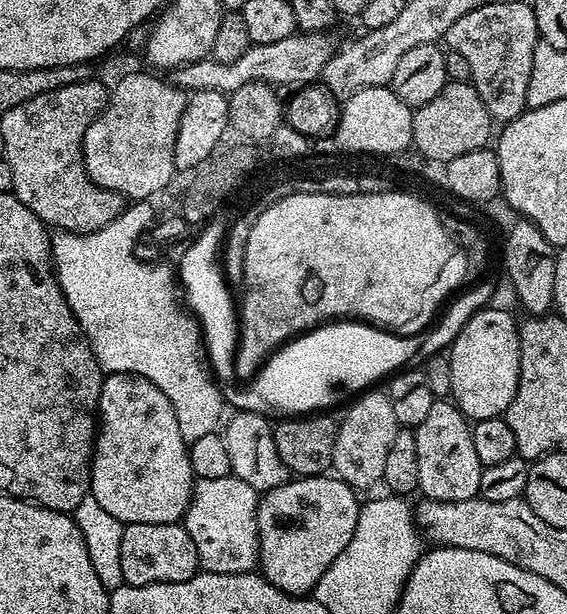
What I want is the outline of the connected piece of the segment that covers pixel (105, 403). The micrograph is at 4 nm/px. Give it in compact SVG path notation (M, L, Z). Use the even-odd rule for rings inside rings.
M107 374L103 379L103 387L99 393L97 433L95 435L95 448L91 455L90 497L95 498L97 504L101 504L101 508L105 508L105 512L109 512L109 516L113 516L118 522L124 524L129 522L136 522L137 524L179 522L183 515L187 513L187 506L191 502L191 491L195 489L197 481L195 475L191 472L189 456L187 455L188 445L189 443L181 436L181 428L177 428L177 416L173 416L173 408L165 396L165 392L161 392L161 388L157 388L157 384L153 384L136 374Z

